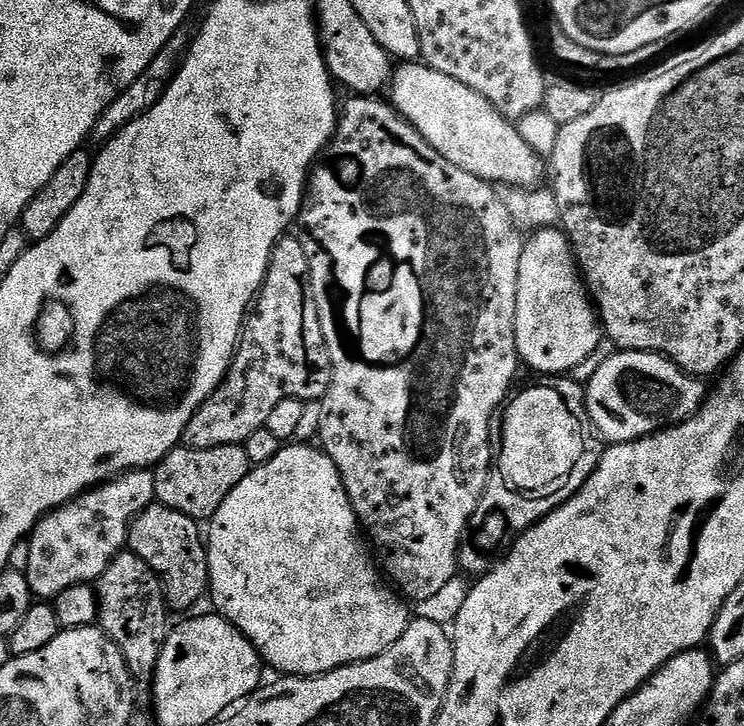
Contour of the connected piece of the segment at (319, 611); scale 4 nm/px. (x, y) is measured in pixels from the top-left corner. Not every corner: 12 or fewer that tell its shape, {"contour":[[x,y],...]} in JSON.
{"contour":[[289,443],[207,525],[213,609],[267,667],[373,660],[409,605],[338,466]]}

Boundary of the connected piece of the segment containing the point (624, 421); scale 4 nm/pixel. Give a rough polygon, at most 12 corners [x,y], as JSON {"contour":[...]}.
{"contour":[[620,350],[586,383],[609,445],[700,411],[703,379],[655,353]]}

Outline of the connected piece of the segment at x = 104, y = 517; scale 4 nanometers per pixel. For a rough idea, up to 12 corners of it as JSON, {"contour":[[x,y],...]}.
{"contour":[[138,468],[53,508],[31,536],[33,597],[99,580],[155,500]]}

